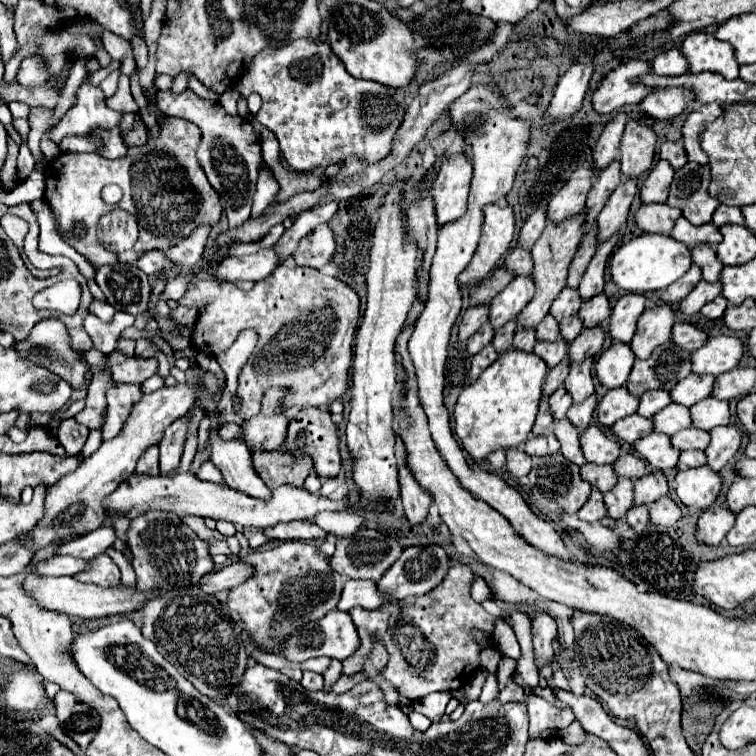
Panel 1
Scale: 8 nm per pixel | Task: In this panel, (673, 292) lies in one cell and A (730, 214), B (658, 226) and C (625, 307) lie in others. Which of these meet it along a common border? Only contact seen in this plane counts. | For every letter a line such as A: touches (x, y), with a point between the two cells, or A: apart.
A: apart
B: apart
C: apart

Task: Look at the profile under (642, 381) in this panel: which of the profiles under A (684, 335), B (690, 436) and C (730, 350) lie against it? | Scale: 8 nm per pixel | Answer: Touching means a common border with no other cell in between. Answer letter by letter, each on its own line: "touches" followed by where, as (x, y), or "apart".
A: touches (680, 346)
B: apart
C: touches (691, 362)

